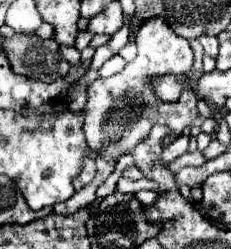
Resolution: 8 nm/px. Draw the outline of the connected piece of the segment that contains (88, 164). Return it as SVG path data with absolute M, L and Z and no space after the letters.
M83 157L83 171L75 177L73 185L79 191L83 185L87 185L95 177L95 161L91 157Z

